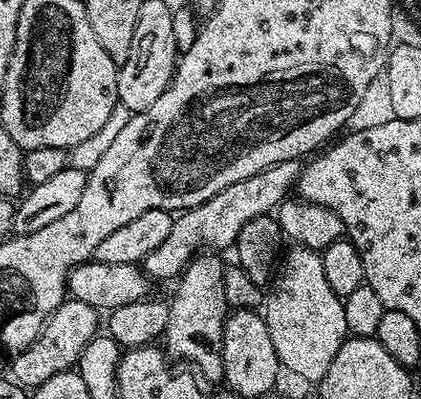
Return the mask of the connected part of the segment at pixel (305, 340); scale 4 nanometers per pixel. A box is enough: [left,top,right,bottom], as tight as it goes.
[263,247,350,383]

